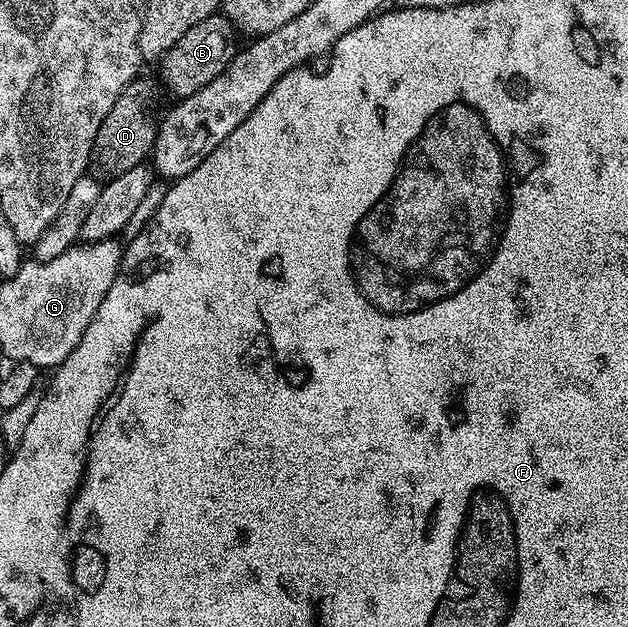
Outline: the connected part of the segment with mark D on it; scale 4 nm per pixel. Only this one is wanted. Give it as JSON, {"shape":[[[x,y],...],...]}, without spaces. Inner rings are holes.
{"shape":[[[144,75],[134,77],[133,82],[121,92],[119,99],[115,99],[115,107],[107,111],[107,119],[99,123],[99,131],[93,140],[88,160],[93,177],[106,183],[142,164],[152,154],[159,122],[156,116],[153,118],[157,89],[159,93],[158,82],[154,78],[153,81]]]}

